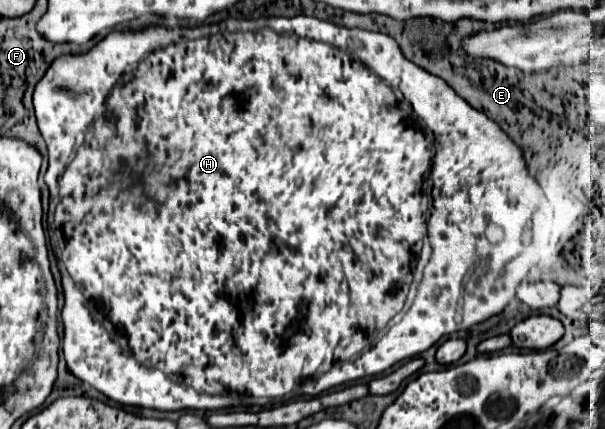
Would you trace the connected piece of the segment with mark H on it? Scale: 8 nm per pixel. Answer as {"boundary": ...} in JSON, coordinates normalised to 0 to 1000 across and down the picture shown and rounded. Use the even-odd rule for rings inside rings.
{"boundary":[[[486,37],[486,42],[430,42],[430,47],[417,47],[417,56],[413,56],[413,61],[397,61],[397,56],[393,56],[393,47],[387,47],[387,42],[380,42],[380,47],[370,47],[370,51],[360,51],[360,56],[370,56],[370,65],[367,65],[367,70],[364,70],[364,98],[360,98],[360,89],[357,89],[357,84],[360,84],[360,75],[357,75],[357,79],[350,79],[350,89],[347,89],[347,84],[337,84],[337,79],[344,79],[344,61],[337,61],[337,56],[334,56],[334,61],[324,61],[324,65],[271,65],[271,61],[241,61],[241,65],[231,65],[231,70],[205,70],[205,75],[182,75],[182,79],[179,79],[179,84],[175,84],[175,89],[172,89],[172,93],[169,93],[169,98],[162,98],[162,103],[159,103],[159,107],[155,107],[155,112],[152,112],[152,117],[145,117],[145,121],[142,121],[142,126],[126,126],[126,131],[119,131],[119,126],[116,126],[116,131],[99,131],[99,135],[93,135],[93,140],[89,140],[89,145],[86,145],[86,154],[83,154],[83,159],[79,159],[79,168],[76,168],[76,172],[73,172],[73,182],[69,182],[69,186],[66,186],[66,191],[63,191],[63,196],[60,196],[60,210],[56,210],[56,256],[60,256],[60,280],[63,280],[63,303],[66,303],[66,312],[69,312],[69,322],[73,322],[73,331],[76,331],[76,340],[79,340],[79,396],[76,396],[76,410],[73,410],[73,424],[76,424],[76,434],[79,434],[79,438],[83,438],[83,494],[79,494],[79,503],[83,503],[83,499],[86,499],[86,494],[89,494],[89,480],[93,480],[93,471],[96,471],[96,424],[99,424],[99,471],[96,471],[96,480],[93,480],[93,513],[96,513],[96,527],[99,527],[99,531],[102,531],[102,541],[106,541],[106,559],[109,559],[109,573],[106,573],[106,587],[102,587],[102,611],[106,611],[106,620],[109,620],[109,629],[112,629],[112,639],[116,639],[116,643],[119,643],[119,648],[109,648],[109,643],[106,643],[106,648],[102,648],[102,657],[106,657],[106,662],[102,662],[102,667],[106,667],[106,718],[102,718],[102,732],[99,732],[99,741],[102,741],[102,755],[106,755],[106,793],[102,793],[102,816],[106,816],[106,834],[109,834],[109,848],[112,848],[112,858],[116,858],[116,867],[119,867],[119,872],[122,872],[122,876],[126,876],[126,881],[132,881],[132,886],[136,886],[136,890],[142,890],[142,895],[149,895],[149,900],[152,900],[152,904],[159,904],[159,909],[162,909],[162,914],[169,914],[169,918],[172,918],[172,923],[175,923],[175,928],[182,928],[182,932],[188,932],[188,937],[195,937],[195,942],[205,942],[205,946],[231,946],[231,951],[255,951],[255,956],[271,956],[271,960],[284,960],[284,956],[360,956],[360,951],[364,951],[364,918],[383,918],[383,914],[393,914],[393,918],[413,918],[413,923],[420,923],[420,928],[433,928],[433,923],[440,923],[440,928],[460,928],[460,923],[473,923],[473,918],[489,918],[489,923],[509,923],[509,925],[512,925],[512,923],[514,923],[514,925],[521,925],[521,923],[526,923],[526,918],[529,918],[529,914],[536,914],[536,909],[542,909],[542,904],[552,904],[552,900],[562,900],[562,895],[572,895],[572,890],[582,890],[582,888],[587,888],[587,886],[592,886],[592,883],[595,883],[595,881],[602,881],[602,876],[618,876],[618,872],[625,872],[625,867],[635,867],[635,862],[638,862],[638,858],[648,858],[648,853],[651,853],[651,848],[655,848],[655,844],[661,844],[661,839],[668,839],[668,834],[678,834],[678,830],[691,830],[691,825],[694,825],[694,821],[701,821],[701,816],[707,816],[707,811],[711,811],[711,807],[717,807],[717,802],[721,802],[721,797],[724,797],[724,793],[727,793],[727,788],[731,788],[731,783],[740,783],[740,779],[747,779],[747,774],[757,774],[757,769],[770,769],[770,765],[777,765],[777,760],[783,760],[783,755],[793,755],[793,751],[800,751],[800,746],[807,746],[807,741],[813,741],[813,737],[820,737],[820,732],[826,732],[826,727],[830,727],[830,723],[833,723],[833,718],[836,718],[836,713],[840,713],[840,704],[843,704],[843,699],[846,699],[846,695],[850,695],[850,685],[853,685],[853,671],[856,671],[856,662],[860,662],[860,657],[863,657],[863,653],[866,653],[866,648],[869,648],[869,639],[873,639],[873,634],[876,634],[876,625],[879,625],[879,620],[883,620],[883,606],[879,606],[879,583],[883,583],[883,573],[886,573],[886,569],[883,569],[883,559],[886,559],[886,517],[889,517],[889,480],[899,480],[899,471],[906,471],[906,466],[902,466],[902,457],[899,457],[899,448],[896,448],[896,438],[893,438],[893,434],[889,434],[889,424],[886,424],[886,420],[883,420],[883,415],[879,415],[879,410],[876,410],[876,406],[873,406],[873,392],[869,392],[869,378],[866,378],[866,364],[863,364],[863,350],[860,350],[860,345],[856,345],[856,340],[853,340],[853,336],[850,336],[850,331],[846,331],[846,326],[843,326],[843,322],[840,322],[840,312],[833,312],[833,303],[830,303],[830,298],[826,298],[826,294],[823,294],[823,289],[821,289],[821,287],[818,287],[818,284],[817,284],[817,282],[815,282],[815,280],[812,280],[812,277],[810,277],[810,275],[807,275],[807,273],[805,273],[805,270],[803,270],[803,268],[802,268],[802,266],[797,266],[797,261],[793,261],[793,259],[790,259],[790,256],[787,256],[787,254],[783,254],[783,252],[780,252],[780,247],[777,247],[777,245],[775,245],[775,242],[774,242],[774,240],[772,240],[772,238],[770,238],[770,235],[769,235],[769,233],[767,233],[767,231],[765,231],[765,228],[762,228],[762,226],[760,226],[760,224],[759,224],[759,221],[757,221],[757,219],[755,219],[755,217],[754,217],[754,214],[752,214],[752,212],[750,212],[750,210],[747,210],[747,205],[745,205],[745,203],[744,203],[744,200],[740,200],[740,196],[734,196],[734,191],[731,191],[731,182],[721,182],[721,177],[714,177],[714,172],[707,172],[707,168],[704,168],[704,163],[694,163],[694,154],[688,154],[688,149],[684,149],[684,145],[678,145],[678,140],[674,140],[674,135],[668,135],[668,126],[664,126],[664,117],[661,117],[661,112],[658,112],[658,98],[655,98],[655,93],[651,93],[651,89],[645,89],[645,84],[638,84],[638,79],[628,79],[628,75],[608,75],[608,70],[595,70],[595,65],[569,65],[569,61],[555,61],[555,56],[549,56],[549,51],[536,51],[536,47],[526,47],[526,42],[512,42],[512,37]],[[195,182],[198,182],[198,275],[195,275]],[[684,263],[686,263],[686,268],[688,268],[688,270],[689,270],[689,273],[691,273],[691,275],[698,275],[698,280],[699,280],[699,282],[701,282],[701,287],[702,287],[702,291],[704,291],[704,294],[706,294],[706,296],[707,296],[707,298],[711,298],[711,303],[714,303],[714,308],[717,308],[717,368],[714,368],[714,326],[711,326],[711,322],[704,322],[704,312],[701,312],[701,308],[698,308],[698,298],[694,298],[694,294],[691,294],[691,289],[688,289],[688,280],[691,280],[691,275],[688,275],[688,270],[684,270]],[[711,392],[714,392],[714,406],[711,406],[711,410],[714,410],[714,483],[712,483],[712,487],[711,487],[711,501],[709,501],[709,503],[707,503],[707,506],[706,506],[706,513],[704,513],[704,494],[707,494],[707,452],[704,452],[704,448],[707,448],[707,443],[704,443],[704,438],[707,438],[707,401],[711,401]],[[807,517],[810,517],[810,522],[820,522],[820,527],[826,527],[826,536],[830,536],[830,541],[833,541],[833,555],[826,555],[826,559],[823,559],[823,564],[817,564],[817,569],[810,569],[810,564],[807,564],[807,555],[803,555],[803,545],[800,545],[800,536],[803,536],[803,522],[807,522]],[[403,555],[443,555],[443,564],[403,564]],[[869,583],[876,583],[876,625],[843,625],[843,620],[846,620],[846,615],[850,615],[850,611],[856,611],[856,606],[863,606],[863,601],[866,601],[866,592],[869,592]],[[787,639],[797,639],[797,657],[790,657],[790,653],[783,653],[783,648],[787,648]]]}

